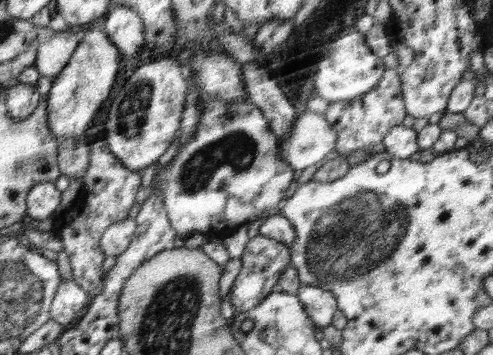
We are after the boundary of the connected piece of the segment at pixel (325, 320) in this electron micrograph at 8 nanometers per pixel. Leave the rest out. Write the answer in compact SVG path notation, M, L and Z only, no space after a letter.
M301 284L297 295L304 304L310 319L313 319L318 327L322 329L332 323L334 312L337 310L337 301L332 290L310 284Z

